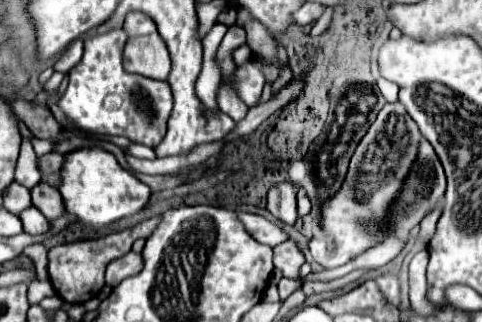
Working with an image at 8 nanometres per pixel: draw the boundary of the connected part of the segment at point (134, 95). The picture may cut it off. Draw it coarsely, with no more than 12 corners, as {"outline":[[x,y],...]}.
{"outline":[[124,30],[88,36],[58,100],[70,126],[158,146],[168,82],[122,66]]}

